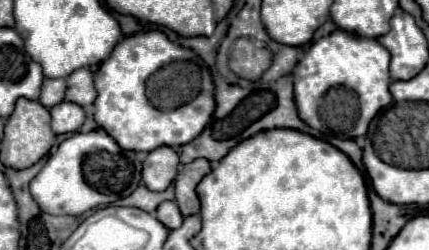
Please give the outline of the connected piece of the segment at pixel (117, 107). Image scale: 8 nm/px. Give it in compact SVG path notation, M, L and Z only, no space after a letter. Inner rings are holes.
M139 31L123 37L95 73L95 89L97 125L127 151L185 145L205 129L215 109L209 67L195 51L173 43L163 31Z

